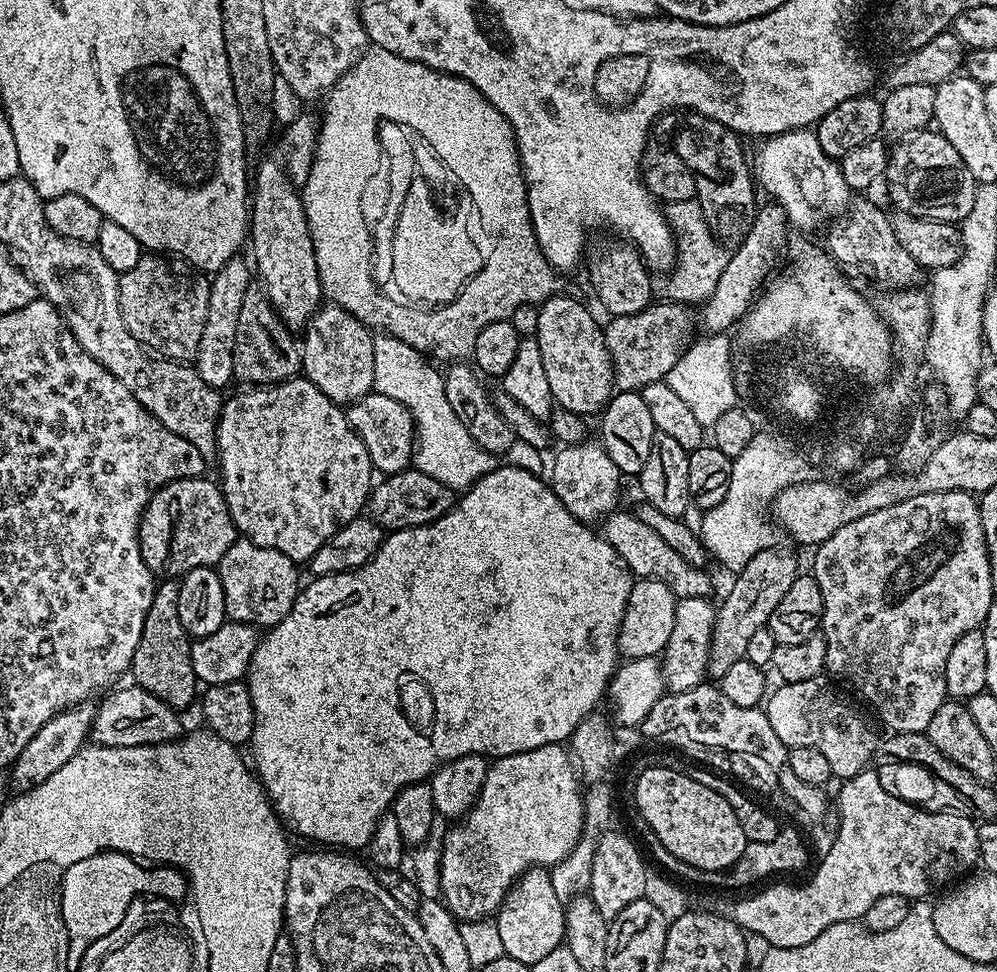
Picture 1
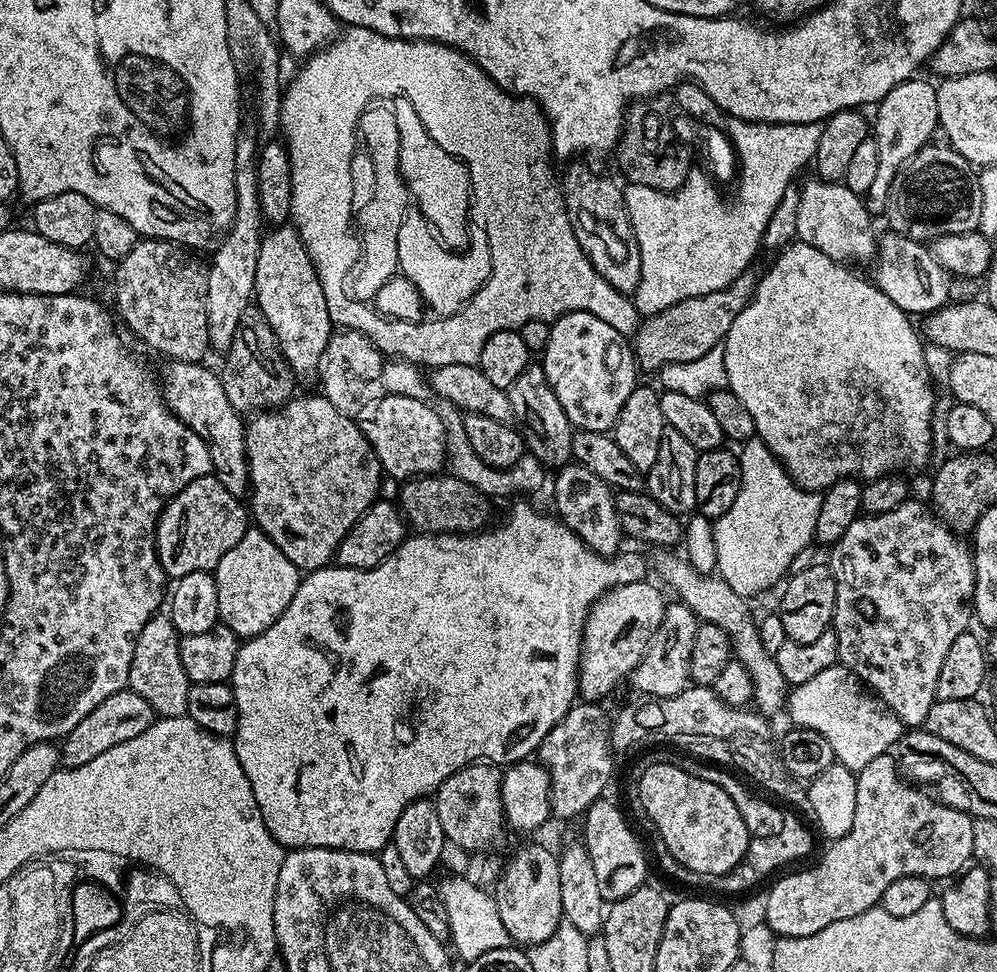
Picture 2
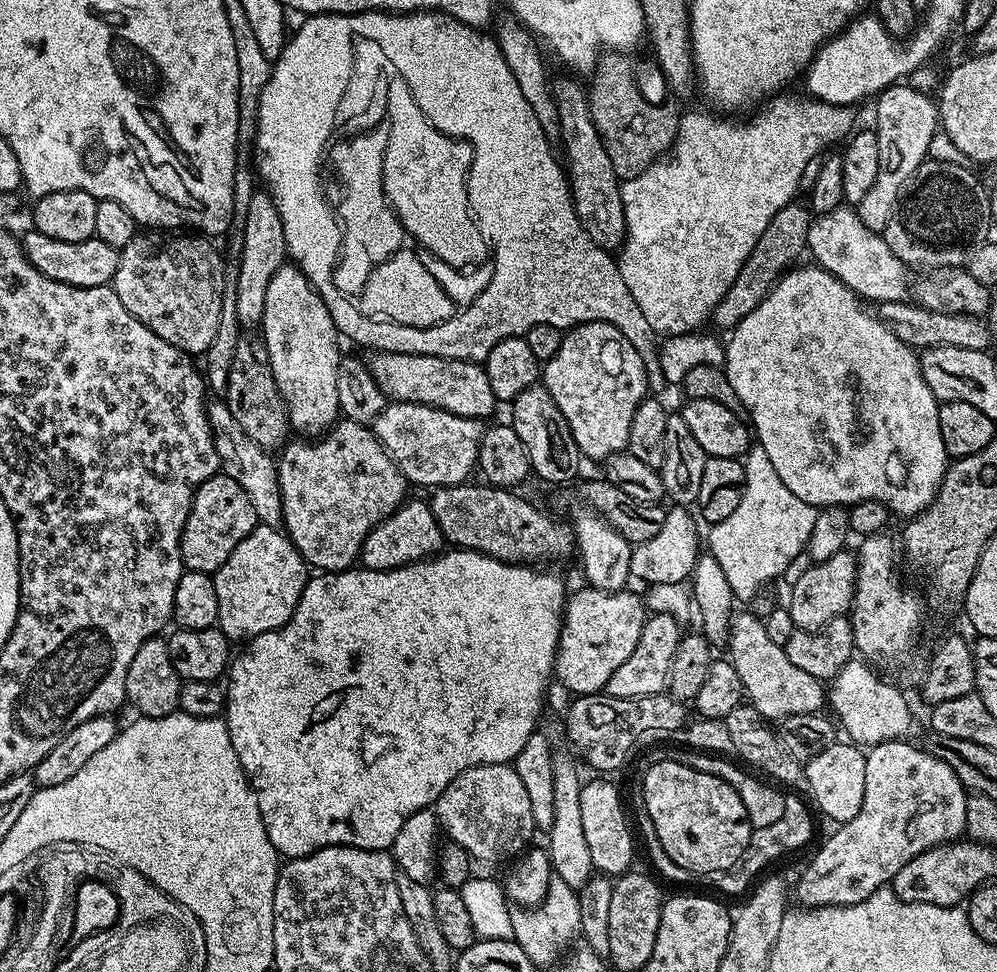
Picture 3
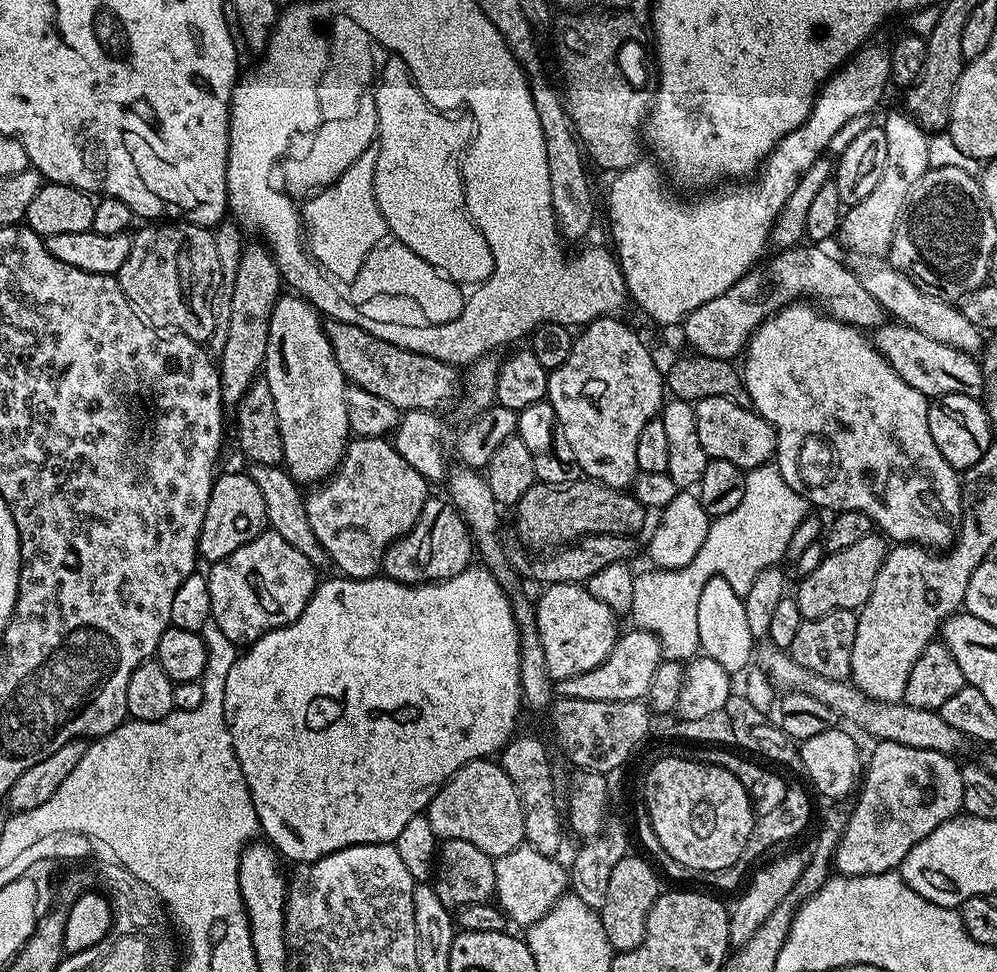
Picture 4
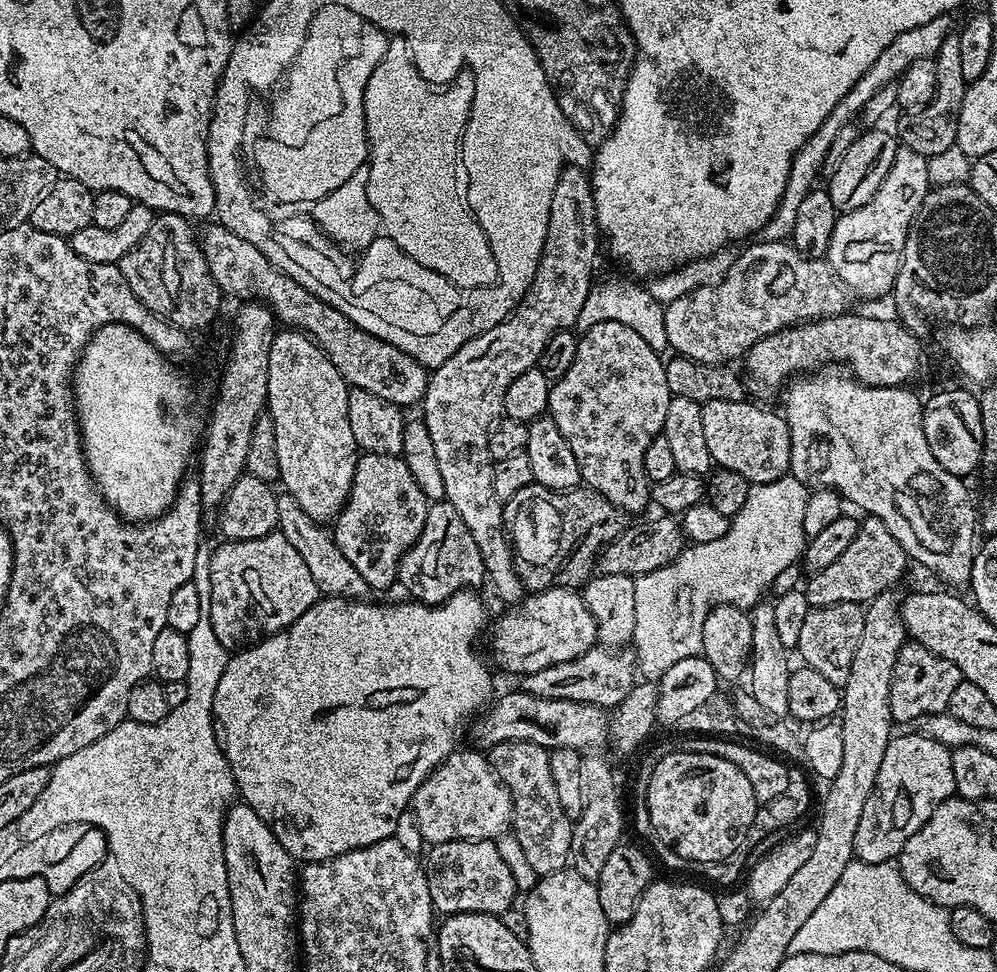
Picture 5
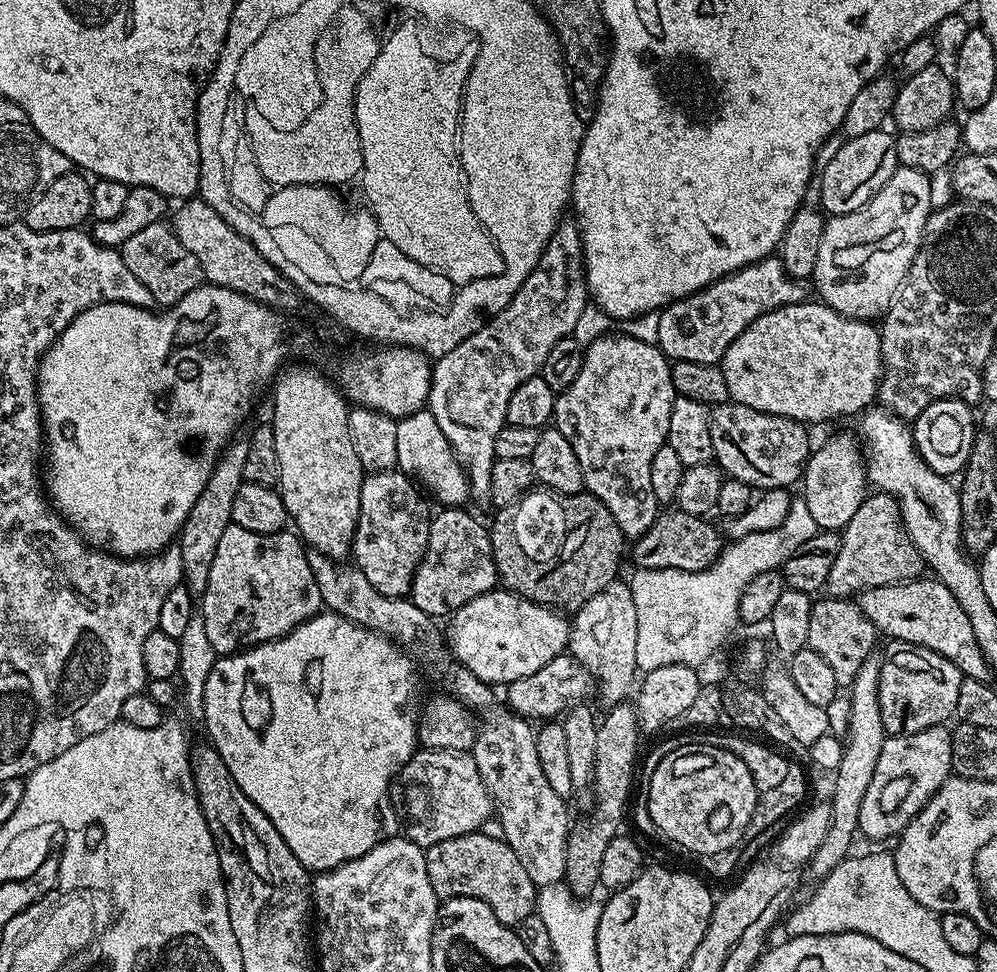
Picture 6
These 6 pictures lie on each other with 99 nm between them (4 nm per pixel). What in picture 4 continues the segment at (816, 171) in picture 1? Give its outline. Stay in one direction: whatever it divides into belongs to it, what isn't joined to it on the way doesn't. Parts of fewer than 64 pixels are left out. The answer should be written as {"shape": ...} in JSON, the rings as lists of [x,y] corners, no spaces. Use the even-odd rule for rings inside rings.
{"shape":[[[887,262],[880,263],[877,268],[868,268],[865,272],[861,271],[859,278],[862,286],[866,286],[868,293],[874,294],[874,298],[878,298],[878,302],[882,302],[885,313],[893,321],[919,330],[922,334],[926,334],[926,338],[934,338],[934,342],[946,342],[946,346],[954,346],[963,352],[976,354],[981,351],[981,329],[972,325],[970,318],[966,318],[966,314],[962,314],[959,306],[942,298],[934,298],[930,294],[926,294],[921,290],[919,284],[910,282],[910,278],[906,278],[906,274],[900,269],[893,268]]]}

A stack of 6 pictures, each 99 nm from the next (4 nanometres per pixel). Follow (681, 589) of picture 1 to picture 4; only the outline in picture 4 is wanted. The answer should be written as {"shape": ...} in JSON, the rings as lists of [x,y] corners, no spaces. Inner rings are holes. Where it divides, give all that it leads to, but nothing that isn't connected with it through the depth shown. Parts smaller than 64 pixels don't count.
{"shape":[[[764,646],[764,649],[759,649],[758,664],[777,689],[784,692],[805,692],[818,698],[818,702],[826,702],[826,706],[830,706],[830,710],[835,712],[841,721],[849,720],[854,727],[861,728],[868,736],[873,736],[873,741],[898,742],[902,746],[914,746],[914,750],[934,750],[953,758],[959,757],[959,752],[963,750],[964,744],[966,745],[962,730],[954,730],[954,726],[941,718],[939,711],[915,708],[903,702],[877,704],[876,701],[864,697],[851,682],[822,678],[822,674],[814,674],[798,666],[798,662],[794,662],[794,658],[787,651]]]}

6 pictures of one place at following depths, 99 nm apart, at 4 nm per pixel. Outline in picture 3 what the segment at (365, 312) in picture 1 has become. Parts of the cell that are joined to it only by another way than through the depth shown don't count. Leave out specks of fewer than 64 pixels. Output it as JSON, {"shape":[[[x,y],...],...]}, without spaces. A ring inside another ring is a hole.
{"shape":[[[326,12],[319,16],[308,16],[300,24],[300,29],[296,33],[287,37],[284,49],[279,58],[271,65],[269,80],[266,82],[264,89],[261,91],[260,101],[257,108],[257,136],[254,149],[254,169],[255,175],[262,181],[263,187],[272,196],[274,206],[278,208],[278,215],[282,218],[282,234],[286,234],[286,250],[288,251],[287,259],[295,264],[297,268],[302,270],[302,274],[306,274],[306,278],[314,286],[314,290],[322,298],[322,302],[326,302],[326,310],[330,310],[330,318],[334,318],[334,326],[337,333],[345,341],[353,340],[356,344],[368,348],[372,352],[389,352],[390,354],[430,354],[438,358],[454,358],[455,360],[474,360],[483,362],[490,354],[490,350],[494,350],[494,346],[498,346],[498,342],[502,342],[506,338],[514,338],[522,336],[530,330],[530,326],[558,326],[561,330],[575,328],[578,324],[586,322],[606,322],[612,324],[618,331],[630,342],[630,346],[634,346],[634,350],[638,350],[638,358],[642,358],[642,366],[648,372],[648,386],[653,393],[660,394],[663,388],[666,388],[668,379],[666,374],[662,374],[662,366],[660,365],[660,344],[658,343],[658,333],[650,326],[650,322],[646,322],[646,317],[642,314],[642,310],[638,310],[638,302],[634,302],[634,294],[630,294],[630,290],[626,290],[626,282],[622,282],[622,274],[620,273],[619,263],[614,259],[613,253],[607,248],[598,246],[594,242],[594,238],[590,238],[590,234],[586,234],[586,230],[582,230],[578,214],[572,205],[572,192],[568,189],[568,177],[565,169],[562,167],[561,161],[552,153],[550,138],[542,130],[542,126],[538,122],[538,118],[534,118],[534,110],[530,106],[530,102],[526,102],[526,98],[522,98],[522,90],[518,87],[518,82],[514,82],[514,74],[510,70],[510,66],[506,66],[506,58],[502,58],[502,50],[500,45],[496,43],[491,35],[483,36],[485,33],[479,28],[472,28],[468,24],[463,24],[461,20],[456,20],[452,16],[447,16],[445,12],[353,12],[351,16],[341,16],[338,12]],[[354,38],[369,40],[370,42],[378,42],[378,46],[382,46],[382,54],[385,61],[394,67],[395,75],[400,76],[406,82],[406,86],[410,86],[410,94],[414,94],[414,100],[418,102],[418,106],[426,118],[435,128],[442,130],[448,136],[455,136],[467,140],[472,146],[472,165],[468,171],[468,206],[476,221],[480,226],[481,232],[484,233],[490,245],[490,263],[492,266],[492,277],[489,285],[467,307],[461,307],[451,318],[444,320],[440,324],[435,324],[429,328],[419,328],[418,326],[402,326],[394,322],[378,322],[374,318],[370,318],[366,314],[360,312],[359,307],[349,297],[342,294],[342,290],[338,290],[338,286],[334,286],[333,270],[336,269],[336,261],[340,258],[340,222],[337,213],[328,205],[328,200],[324,197],[324,184],[320,181],[320,163],[325,163],[326,149],[329,147],[330,141],[333,139],[332,131],[338,128],[336,119],[336,108],[340,105],[342,94],[346,90],[348,80],[352,77],[354,67]]]}

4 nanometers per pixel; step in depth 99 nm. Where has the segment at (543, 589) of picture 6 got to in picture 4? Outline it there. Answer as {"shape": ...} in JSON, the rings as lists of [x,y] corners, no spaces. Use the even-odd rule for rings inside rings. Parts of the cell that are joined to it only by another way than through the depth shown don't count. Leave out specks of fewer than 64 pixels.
{"shape":[[[581,478],[573,484],[537,483],[522,494],[522,498],[514,505],[516,512],[516,528],[520,536],[528,544],[536,548],[555,549],[579,540],[581,536],[589,536],[595,532],[613,532],[619,536],[635,537],[636,532],[644,528],[646,509],[638,502],[631,491],[623,488],[611,488],[600,484],[597,480]]]}

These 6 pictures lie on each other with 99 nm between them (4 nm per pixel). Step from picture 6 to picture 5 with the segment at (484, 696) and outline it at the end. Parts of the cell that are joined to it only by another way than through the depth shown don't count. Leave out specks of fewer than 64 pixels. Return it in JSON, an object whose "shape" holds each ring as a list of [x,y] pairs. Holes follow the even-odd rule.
{"shape":[[[502,742],[490,750],[492,768],[510,790],[512,799],[511,831],[516,834],[526,859],[537,877],[562,870],[570,860],[573,820],[562,810],[554,778],[550,774],[549,749],[534,742]]]}

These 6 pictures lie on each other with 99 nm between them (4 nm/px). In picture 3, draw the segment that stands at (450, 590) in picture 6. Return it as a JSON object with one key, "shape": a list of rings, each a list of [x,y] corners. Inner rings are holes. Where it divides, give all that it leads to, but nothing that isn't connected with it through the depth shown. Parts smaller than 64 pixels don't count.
{"shape":[[[408,498],[382,522],[373,526],[360,548],[359,563],[375,572],[385,572],[412,564],[416,560],[427,560],[428,557],[437,555],[445,544],[444,535],[442,530],[438,530],[438,522],[429,501]]]}

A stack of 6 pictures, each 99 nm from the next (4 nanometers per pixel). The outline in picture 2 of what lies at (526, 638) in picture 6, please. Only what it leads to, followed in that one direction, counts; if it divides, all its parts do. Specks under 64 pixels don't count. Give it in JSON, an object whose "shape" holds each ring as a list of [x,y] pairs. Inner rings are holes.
{"shape":[[[643,579],[629,584],[619,584],[616,588],[609,588],[592,604],[587,618],[584,619],[584,646],[580,649],[578,692],[585,701],[603,701],[603,696],[610,695],[619,686],[620,680],[627,681],[631,677],[638,662],[642,662],[646,650],[651,646],[662,623],[666,597],[654,585],[648,583],[647,579]]]}

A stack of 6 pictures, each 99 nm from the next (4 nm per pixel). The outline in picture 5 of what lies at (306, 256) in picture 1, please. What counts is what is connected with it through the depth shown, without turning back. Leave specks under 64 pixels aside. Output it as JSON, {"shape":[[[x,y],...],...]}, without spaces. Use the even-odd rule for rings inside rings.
{"shape":[[[295,330],[277,331],[270,346],[270,378],[268,379],[268,403],[266,405],[266,412],[267,415],[272,417],[272,421],[274,422],[274,438],[278,438],[279,483],[281,485],[284,484],[283,491],[287,495],[292,496],[294,502],[298,502],[298,506],[302,506],[302,510],[306,510],[306,514],[310,514],[310,518],[321,522],[335,521],[336,515],[343,510],[344,503],[348,500],[348,495],[354,482],[354,470],[356,469],[356,461],[358,459],[358,449],[354,442],[354,434],[350,431],[350,418],[348,417],[349,387],[349,384],[342,378],[342,374],[338,374],[334,362],[330,362],[330,358],[326,358],[324,351],[310,337],[304,335],[303,332]]]}

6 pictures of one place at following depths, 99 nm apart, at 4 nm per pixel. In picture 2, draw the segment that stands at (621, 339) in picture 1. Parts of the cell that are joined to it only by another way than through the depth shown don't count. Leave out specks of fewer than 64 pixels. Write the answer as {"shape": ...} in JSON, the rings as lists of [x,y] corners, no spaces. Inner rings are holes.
{"shape":[[[749,270],[742,273],[730,286],[722,290],[714,290],[710,294],[702,294],[698,298],[686,298],[658,314],[647,317],[636,329],[634,351],[637,365],[652,374],[659,373],[661,368],[674,362],[692,362],[694,358],[702,358],[706,350],[714,350],[716,344],[723,344],[724,336],[734,326],[734,318],[742,314],[742,310],[756,293],[757,273]]]}

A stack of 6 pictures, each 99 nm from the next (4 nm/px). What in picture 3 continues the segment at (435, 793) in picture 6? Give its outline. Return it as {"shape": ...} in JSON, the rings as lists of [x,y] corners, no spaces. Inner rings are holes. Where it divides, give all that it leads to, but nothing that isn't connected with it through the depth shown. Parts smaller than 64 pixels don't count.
{"shape":[[[479,764],[467,768],[442,790],[434,811],[443,835],[448,835],[451,843],[464,848],[474,859],[511,861],[533,843],[532,835],[538,832],[526,786],[522,786],[522,778],[518,778],[512,764]]]}

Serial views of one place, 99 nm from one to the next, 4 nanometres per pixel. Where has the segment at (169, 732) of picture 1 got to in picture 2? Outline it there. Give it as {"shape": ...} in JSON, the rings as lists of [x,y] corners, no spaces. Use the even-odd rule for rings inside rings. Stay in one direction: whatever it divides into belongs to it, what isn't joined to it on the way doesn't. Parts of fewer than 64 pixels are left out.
{"shape":[[[131,690],[110,694],[110,698],[106,698],[106,702],[98,702],[98,706],[94,706],[94,710],[90,710],[90,714],[86,714],[86,718],[82,718],[82,722],[78,722],[78,726],[74,726],[74,730],[70,730],[70,734],[60,748],[63,767],[86,766],[86,762],[98,758],[98,754],[106,754],[106,750],[110,750],[110,746],[118,746],[130,738],[138,738],[138,734],[142,734],[142,730],[146,730],[152,725],[153,719],[154,713],[150,702],[146,702],[146,698],[142,698],[142,694]]]}

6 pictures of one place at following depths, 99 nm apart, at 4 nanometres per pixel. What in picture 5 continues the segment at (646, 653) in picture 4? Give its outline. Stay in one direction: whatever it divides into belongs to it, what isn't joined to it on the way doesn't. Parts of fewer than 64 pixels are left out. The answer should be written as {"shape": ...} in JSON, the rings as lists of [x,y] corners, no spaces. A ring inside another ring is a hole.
{"shape":[[[597,646],[570,662],[558,662],[554,666],[546,666],[546,670],[527,673],[523,680],[523,691],[538,698],[596,704],[599,708],[611,710],[617,708],[622,698],[626,698],[626,694],[630,694],[630,690],[638,683],[638,667],[631,651]]]}

